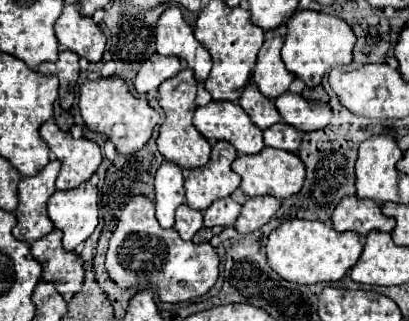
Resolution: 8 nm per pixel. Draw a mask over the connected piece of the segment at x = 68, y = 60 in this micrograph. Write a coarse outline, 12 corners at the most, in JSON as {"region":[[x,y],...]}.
{"region":[[61,51],[53,63],[41,63],[39,73],[59,77],[59,101],[71,109],[79,79],[77,53]]}

